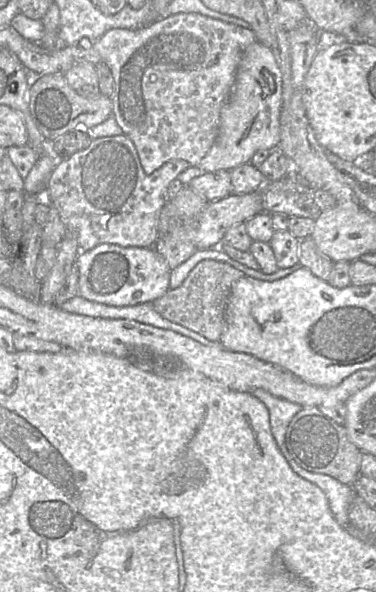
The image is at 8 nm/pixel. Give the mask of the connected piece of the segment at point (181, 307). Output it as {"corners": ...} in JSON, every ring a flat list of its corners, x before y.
{"corners":[[203,260,189,272,176,289,153,300,154,310,163,318,186,327,210,341,219,341,224,329,224,310,233,284,244,274,222,261]]}

